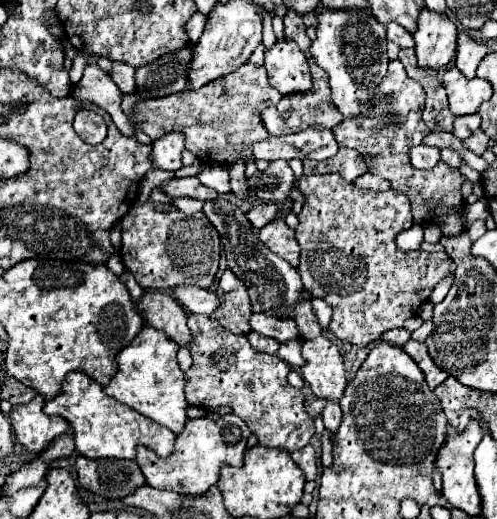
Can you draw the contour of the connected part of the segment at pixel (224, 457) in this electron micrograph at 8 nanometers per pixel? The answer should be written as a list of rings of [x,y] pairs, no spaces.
[[[228,413],[222,417],[202,415],[202,417],[186,421],[184,431],[176,435],[176,447],[172,455],[162,459],[154,455],[152,449],[138,445],[136,463],[140,465],[146,477],[146,483],[152,487],[172,487],[174,491],[182,489],[182,493],[186,495],[202,495],[204,491],[208,491],[210,485],[218,481],[220,465],[240,467],[242,455],[246,451],[248,435],[250,435],[250,429],[234,413]]]

